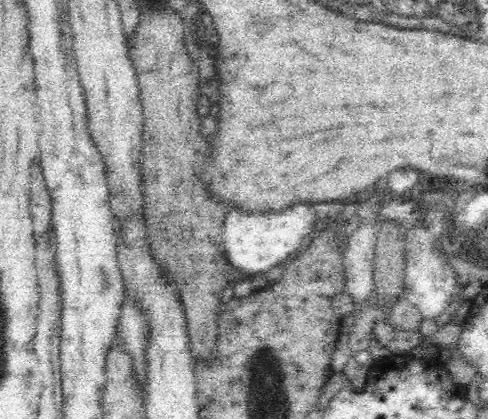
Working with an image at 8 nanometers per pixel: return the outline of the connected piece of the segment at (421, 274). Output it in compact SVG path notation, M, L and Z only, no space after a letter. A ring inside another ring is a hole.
M430 208L426 212L426 225L428 227L416 227L411 230L410 239L411 246L411 258L407 260L405 266L405 299L411 301L424 316L424 319L430 319L435 321L436 318L440 318L448 307L453 302L454 290L456 290L455 274L452 266L448 263L444 254L440 254L434 249L433 239L438 237L444 231L446 221L442 218L443 210L439 208Z

